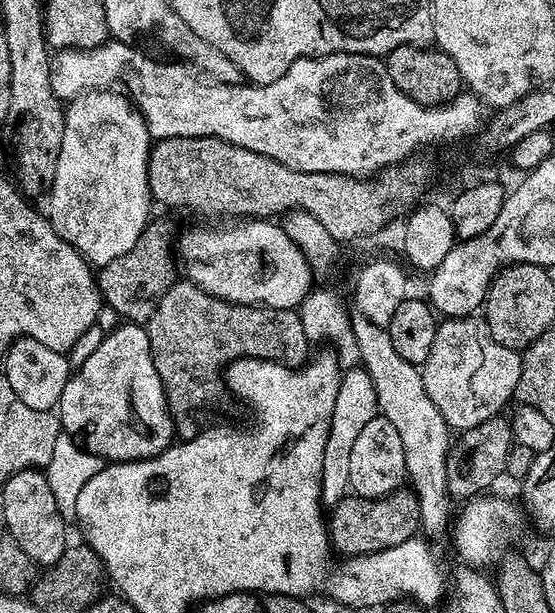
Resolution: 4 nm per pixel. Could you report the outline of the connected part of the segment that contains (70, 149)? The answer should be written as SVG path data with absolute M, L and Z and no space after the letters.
M90 89L67 103L60 156L53 172L53 184L46 196L46 216L50 224L62 240L68 241L96 268L126 254L136 244L149 224L152 216L150 206L154 204L147 184L147 160L150 157L152 137L133 101L125 93L117 92L111 89Z

